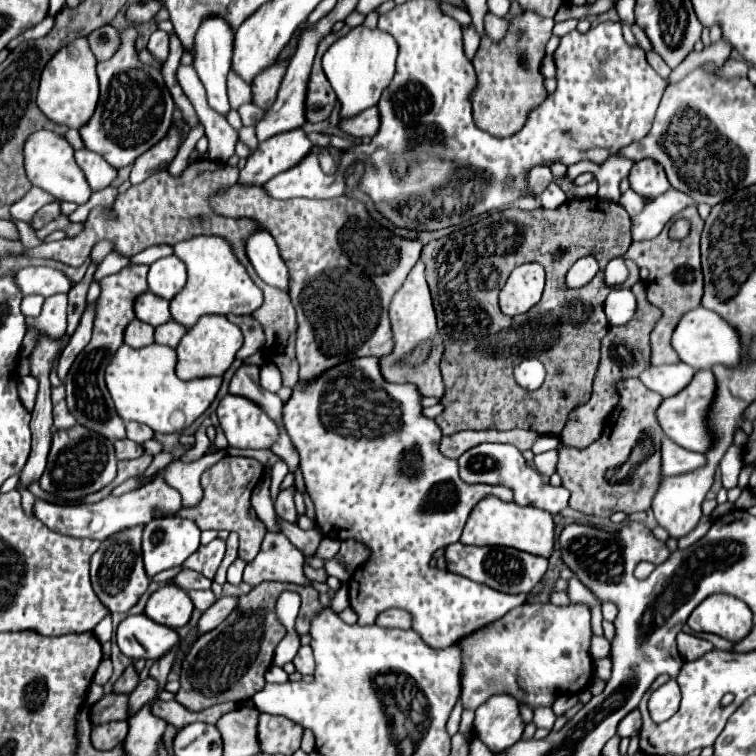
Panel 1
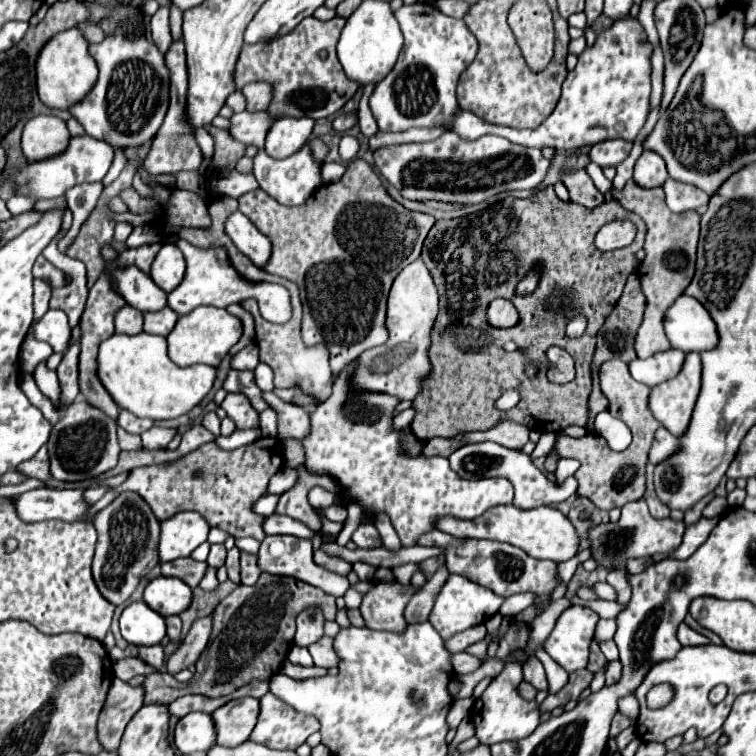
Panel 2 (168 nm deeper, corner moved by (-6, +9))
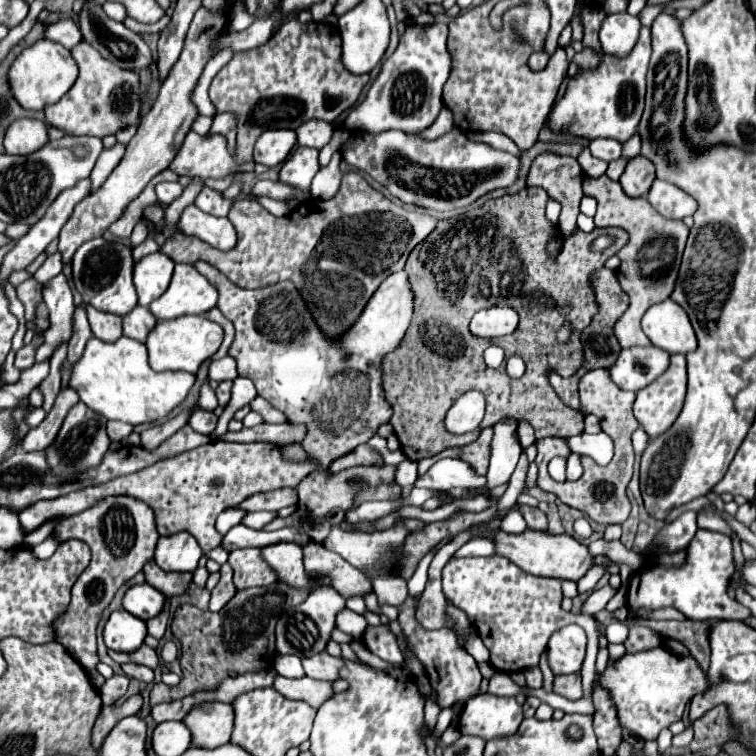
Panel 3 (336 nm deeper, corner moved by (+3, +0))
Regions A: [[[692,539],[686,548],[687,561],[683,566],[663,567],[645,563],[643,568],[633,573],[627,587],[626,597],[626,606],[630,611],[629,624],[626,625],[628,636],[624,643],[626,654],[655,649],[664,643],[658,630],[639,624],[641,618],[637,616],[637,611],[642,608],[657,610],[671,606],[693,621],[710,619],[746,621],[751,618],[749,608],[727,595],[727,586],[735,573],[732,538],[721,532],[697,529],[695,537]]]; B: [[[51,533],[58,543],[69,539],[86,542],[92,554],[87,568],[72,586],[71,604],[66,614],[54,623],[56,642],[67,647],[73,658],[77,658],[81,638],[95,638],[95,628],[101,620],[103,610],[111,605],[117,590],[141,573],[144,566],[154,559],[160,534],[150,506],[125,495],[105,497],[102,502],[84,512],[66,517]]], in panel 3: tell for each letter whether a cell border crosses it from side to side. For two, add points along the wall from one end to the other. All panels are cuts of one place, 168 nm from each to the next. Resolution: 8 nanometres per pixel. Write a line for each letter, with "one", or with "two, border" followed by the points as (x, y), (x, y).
A: one
B: one

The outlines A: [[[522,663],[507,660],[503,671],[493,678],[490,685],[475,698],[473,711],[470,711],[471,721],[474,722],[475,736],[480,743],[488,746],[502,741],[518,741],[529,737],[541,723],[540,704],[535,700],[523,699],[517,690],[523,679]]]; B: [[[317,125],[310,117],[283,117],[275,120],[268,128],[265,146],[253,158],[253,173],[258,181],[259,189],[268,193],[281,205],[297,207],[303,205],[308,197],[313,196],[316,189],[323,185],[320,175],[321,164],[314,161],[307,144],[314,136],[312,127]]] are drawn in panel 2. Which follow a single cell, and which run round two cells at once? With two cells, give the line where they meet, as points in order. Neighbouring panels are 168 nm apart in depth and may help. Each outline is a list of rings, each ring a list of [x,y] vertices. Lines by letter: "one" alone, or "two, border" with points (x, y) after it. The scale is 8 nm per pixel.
A: one
B: two, border (306, 144), (286, 158), (280, 159), (269, 156), (263, 147)

